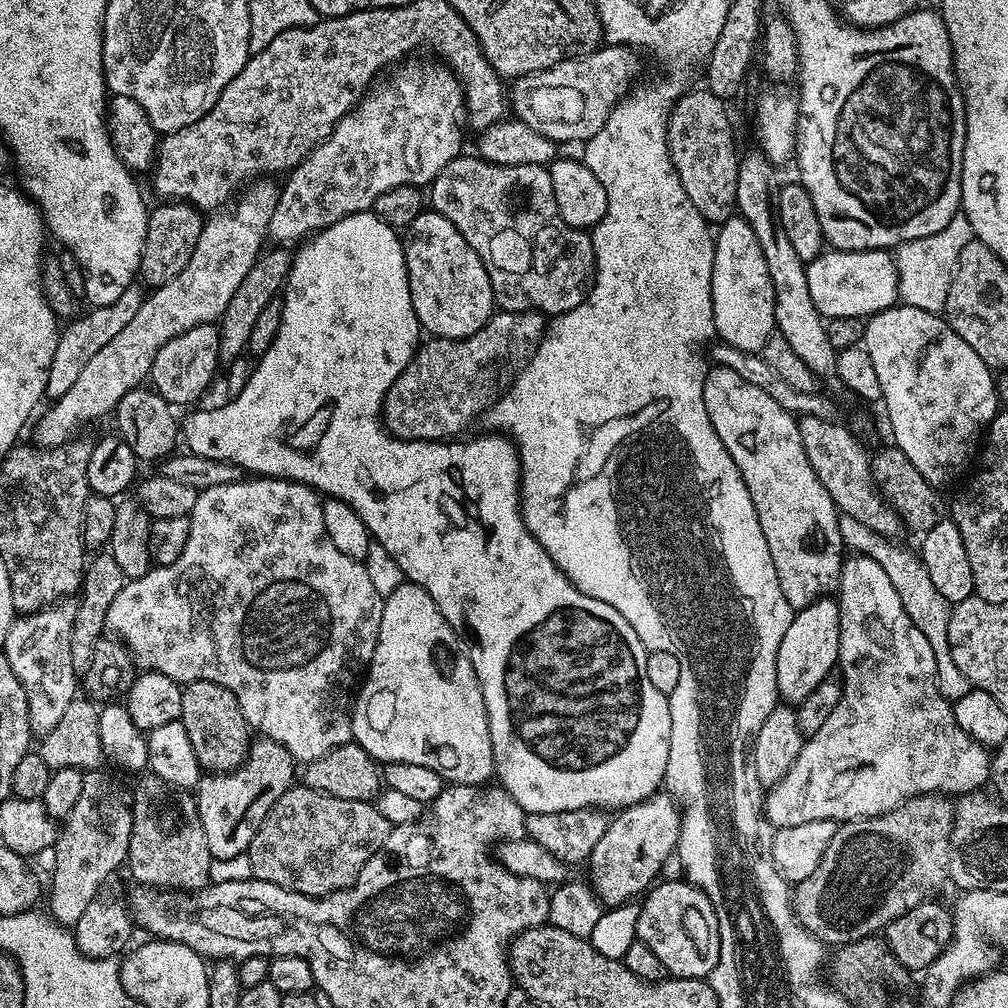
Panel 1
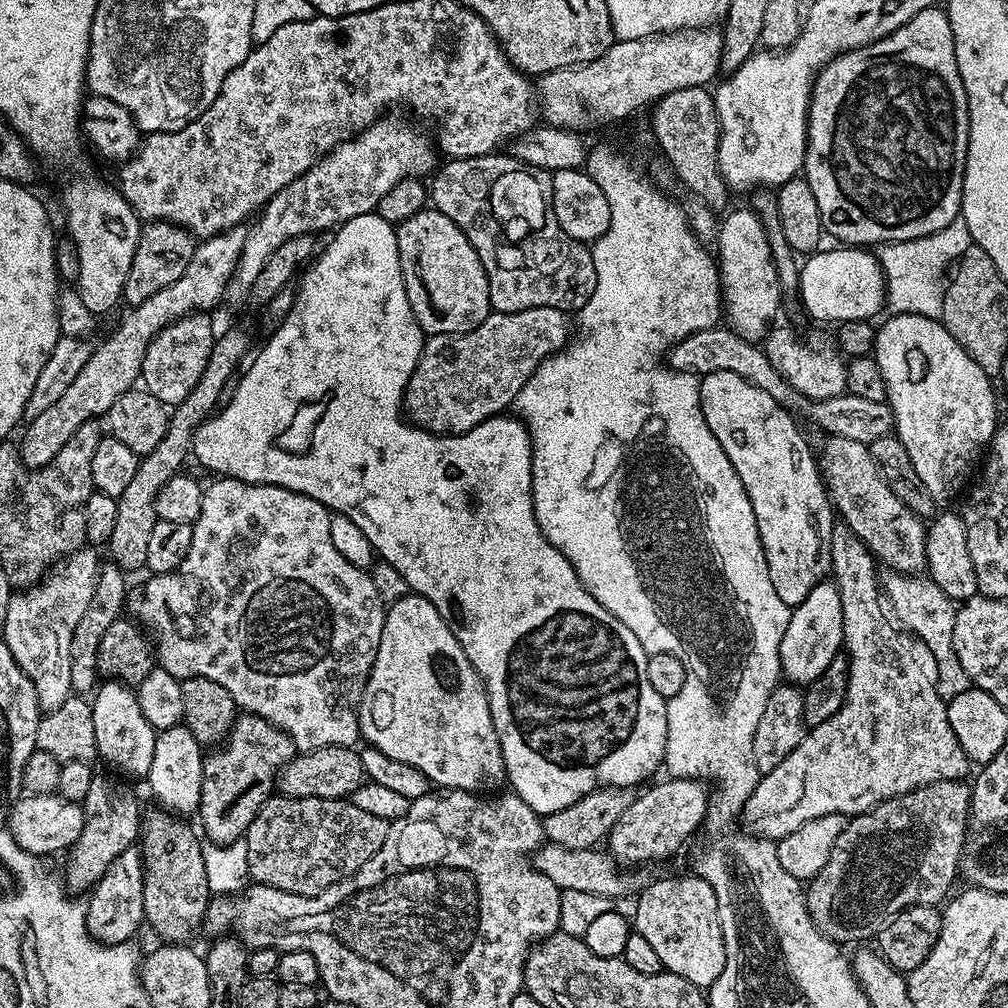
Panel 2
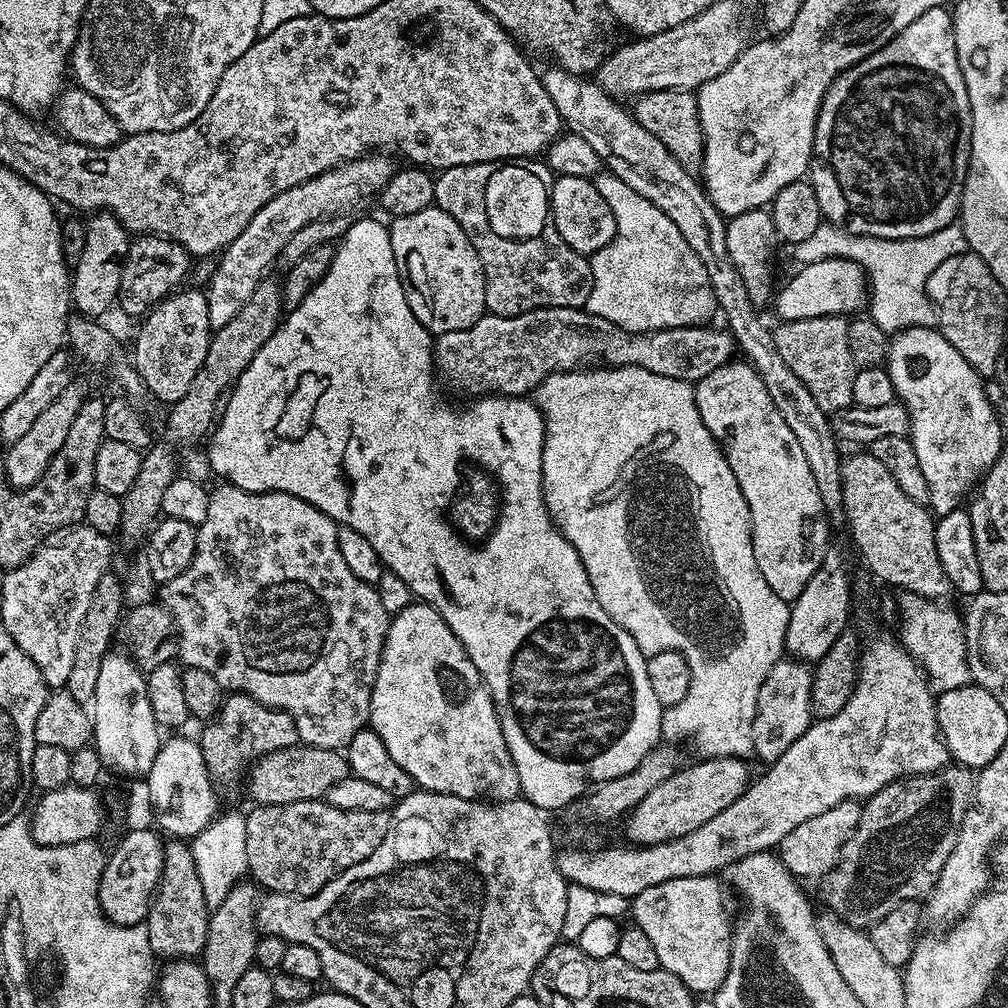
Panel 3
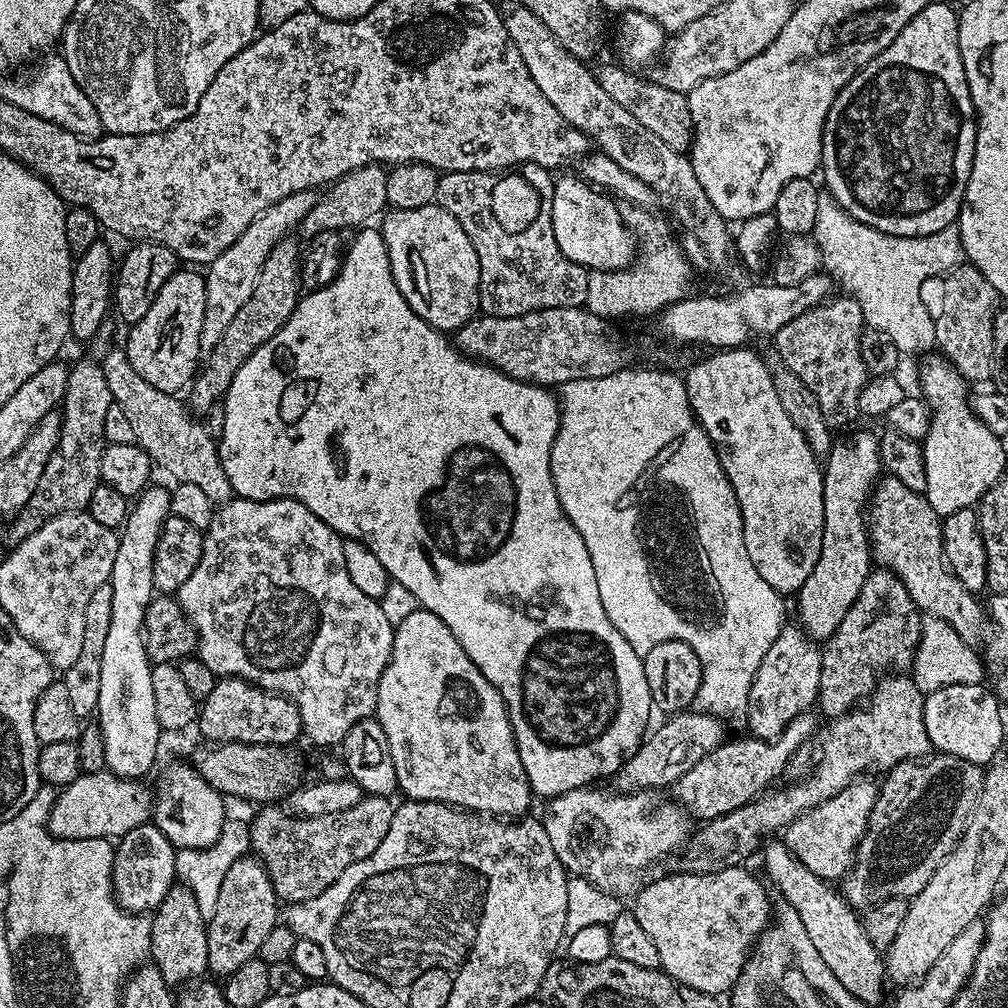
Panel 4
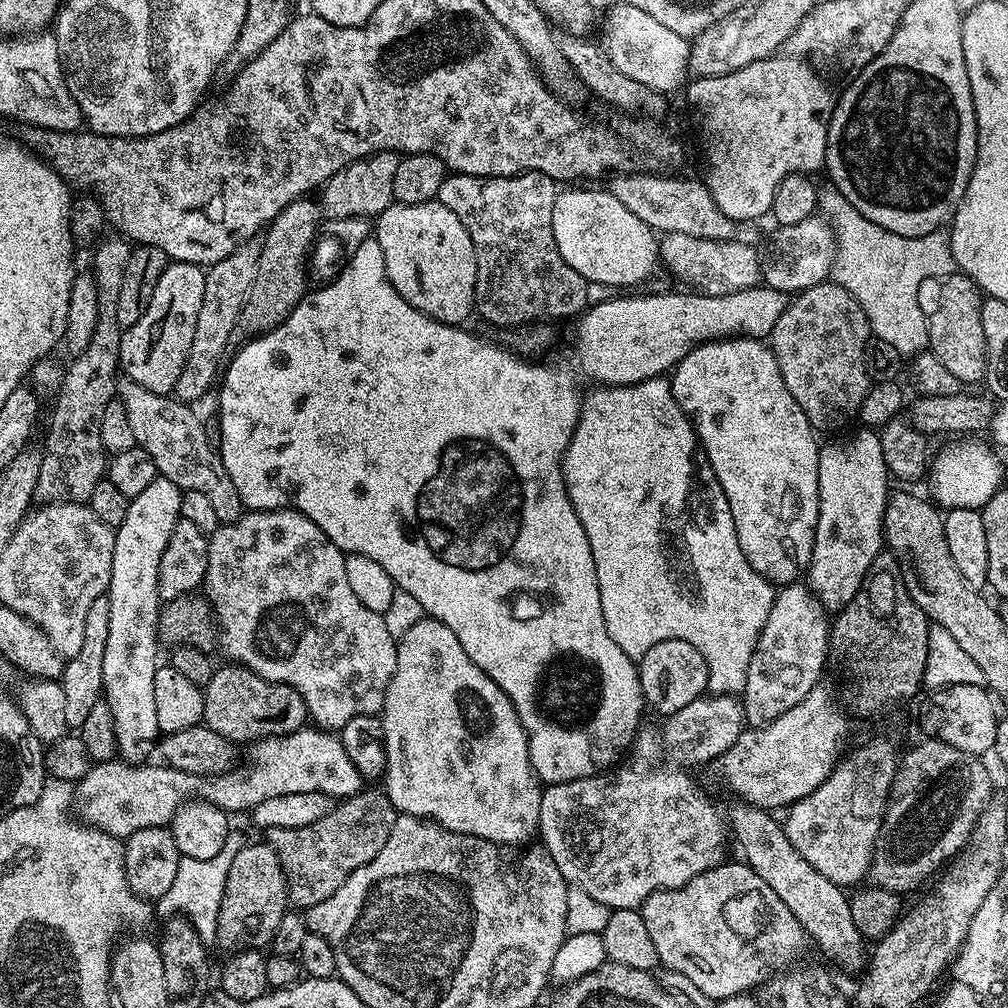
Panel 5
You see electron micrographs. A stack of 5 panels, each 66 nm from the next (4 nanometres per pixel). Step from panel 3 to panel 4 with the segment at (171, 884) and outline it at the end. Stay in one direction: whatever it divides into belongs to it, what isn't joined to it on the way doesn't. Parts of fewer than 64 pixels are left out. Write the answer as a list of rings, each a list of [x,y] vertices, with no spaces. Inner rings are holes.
[[[180,882],[173,884],[166,898],[162,898],[162,902],[150,917],[152,919],[150,960],[162,974],[164,981],[169,986],[177,986],[176,984],[184,986],[189,982],[199,981],[203,977],[200,975],[208,972],[206,954],[208,926],[202,910],[198,910],[198,902],[191,890]]]

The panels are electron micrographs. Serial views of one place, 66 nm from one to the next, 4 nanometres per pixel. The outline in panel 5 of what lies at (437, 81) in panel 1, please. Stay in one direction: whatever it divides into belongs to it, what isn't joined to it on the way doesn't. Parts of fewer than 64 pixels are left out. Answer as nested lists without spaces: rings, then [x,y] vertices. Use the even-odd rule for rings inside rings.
[[[249,242],[205,271],[206,290],[202,290],[202,307],[198,309],[198,322],[194,326],[194,342],[190,344],[188,361],[174,389],[175,399],[196,402],[192,400],[202,399],[211,390],[212,383],[214,388],[225,363],[224,351],[232,344],[232,331],[238,322],[238,314],[248,291],[254,286],[259,261],[259,247]]]

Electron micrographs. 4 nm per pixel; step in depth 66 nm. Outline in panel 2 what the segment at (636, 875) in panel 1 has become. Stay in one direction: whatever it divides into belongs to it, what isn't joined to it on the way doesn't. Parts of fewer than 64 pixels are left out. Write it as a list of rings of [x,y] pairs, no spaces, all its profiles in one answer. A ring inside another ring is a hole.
[[[664,778],[661,784],[646,789],[644,793],[641,791],[622,813],[622,818],[614,822],[606,837],[607,851],[621,865],[632,864],[628,866],[644,866],[640,864],[668,859],[691,838],[696,827],[701,827],[708,812],[709,795],[710,788],[705,781]]]

